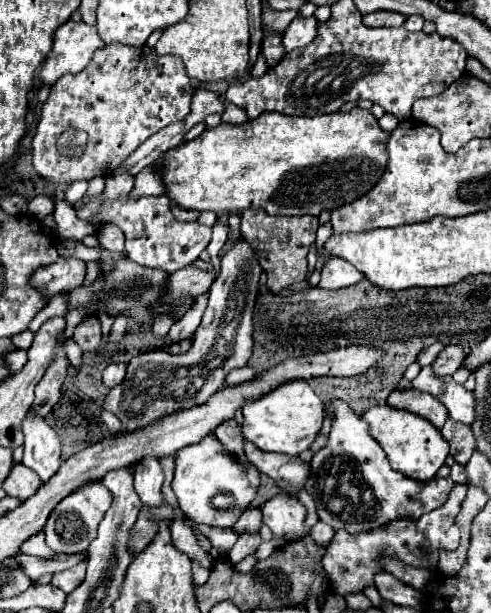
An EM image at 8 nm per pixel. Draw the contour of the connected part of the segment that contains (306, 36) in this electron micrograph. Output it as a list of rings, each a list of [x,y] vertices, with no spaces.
[[[308,16],[308,18],[294,18],[290,22],[290,26],[286,28],[286,38],[284,38],[284,46],[288,52],[302,48],[306,44],[310,44],[316,38],[318,32],[318,20],[316,16]]]

